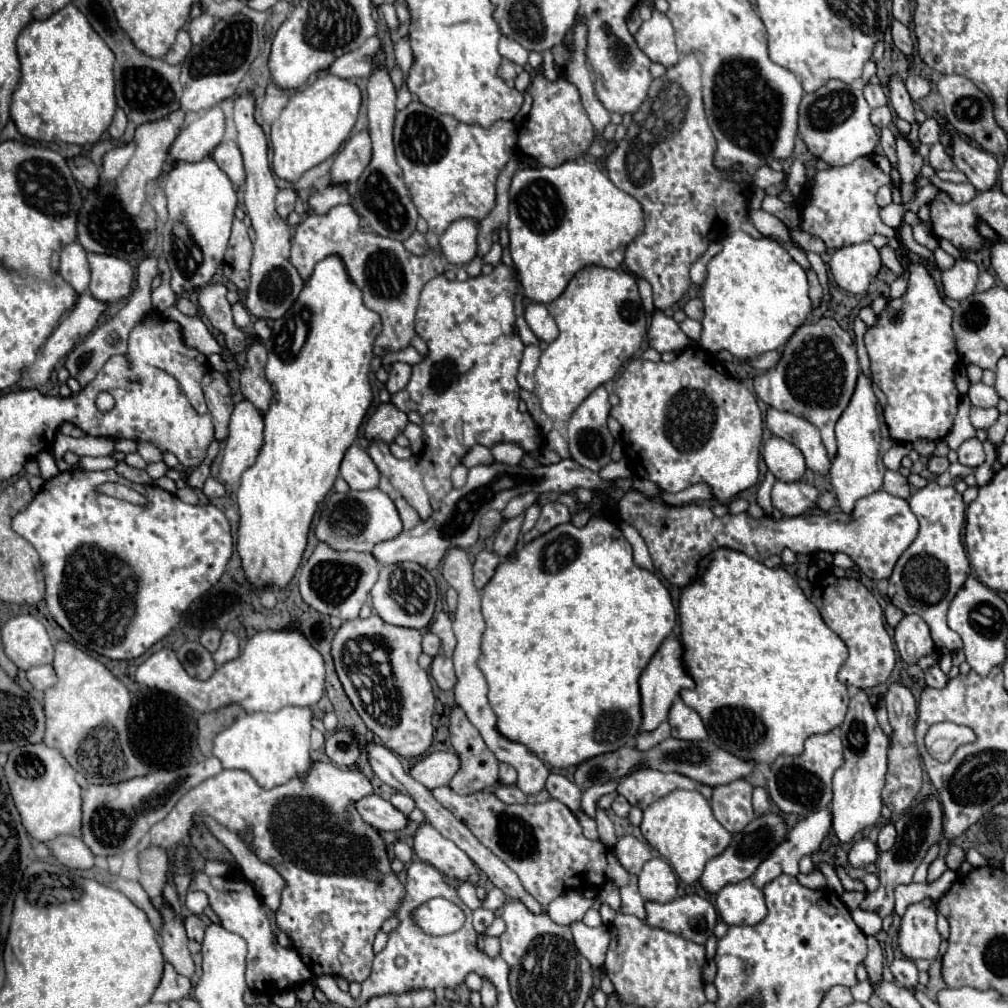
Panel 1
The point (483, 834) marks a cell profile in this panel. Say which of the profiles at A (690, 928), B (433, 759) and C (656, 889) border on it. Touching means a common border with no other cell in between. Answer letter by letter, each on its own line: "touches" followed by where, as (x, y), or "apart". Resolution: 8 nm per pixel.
A: touches (644, 910)
B: touches (439, 786)
C: touches (639, 890)

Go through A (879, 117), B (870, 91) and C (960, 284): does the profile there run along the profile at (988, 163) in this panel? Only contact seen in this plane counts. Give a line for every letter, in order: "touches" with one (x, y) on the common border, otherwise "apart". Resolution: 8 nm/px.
A: apart
B: apart
C: apart

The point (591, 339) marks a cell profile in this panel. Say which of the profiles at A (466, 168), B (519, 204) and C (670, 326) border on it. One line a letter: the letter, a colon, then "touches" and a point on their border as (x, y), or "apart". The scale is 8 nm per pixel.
A: apart
B: touches (577, 272)
C: touches (645, 331)

